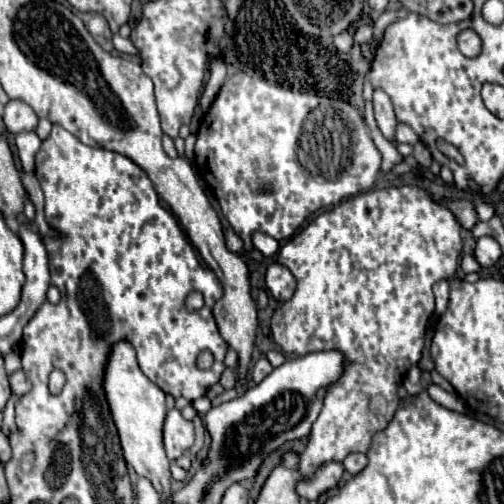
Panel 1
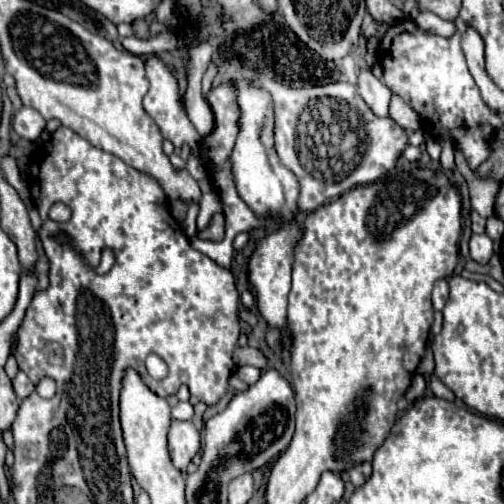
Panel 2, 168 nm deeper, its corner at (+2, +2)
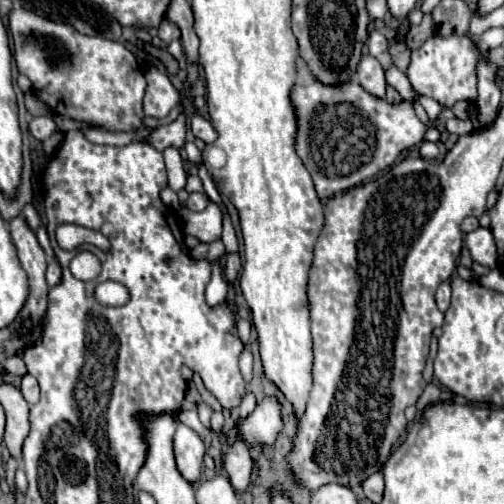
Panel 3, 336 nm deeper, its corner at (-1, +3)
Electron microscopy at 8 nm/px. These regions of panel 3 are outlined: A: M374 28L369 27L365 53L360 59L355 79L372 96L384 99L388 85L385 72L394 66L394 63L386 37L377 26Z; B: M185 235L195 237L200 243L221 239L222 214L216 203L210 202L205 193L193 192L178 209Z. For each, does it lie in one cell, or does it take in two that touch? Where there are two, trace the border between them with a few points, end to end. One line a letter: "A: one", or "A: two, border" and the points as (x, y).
A: two, border (365, 53), (371, 54), (384, 72)
B: two, border (209, 201), (206, 207), (201, 210), (192, 210), (183, 205)

